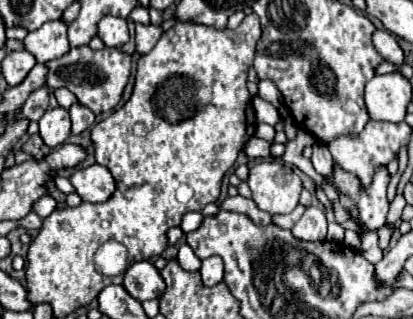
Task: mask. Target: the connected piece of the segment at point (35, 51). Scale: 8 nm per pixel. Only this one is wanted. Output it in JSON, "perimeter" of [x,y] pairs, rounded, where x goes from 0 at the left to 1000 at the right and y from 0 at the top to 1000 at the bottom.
{"perimeter":[[[155,63],[111,69],[102,88],[68,100],[68,113],[58,119],[58,150],[92,194],[121,194],[131,182],[155,176],[169,157],[160,100],[165,100],[165,75]]]}

